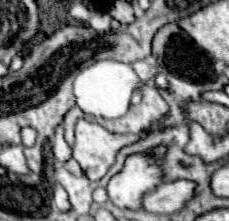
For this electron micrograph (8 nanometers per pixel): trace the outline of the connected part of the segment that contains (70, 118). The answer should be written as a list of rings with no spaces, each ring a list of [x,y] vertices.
[[[79,106],[71,108],[71,110],[65,114],[65,140],[67,140],[67,142],[71,142],[71,136],[73,136],[73,126],[75,126],[75,122],[77,122],[79,118],[87,118],[87,114],[85,114]]]

